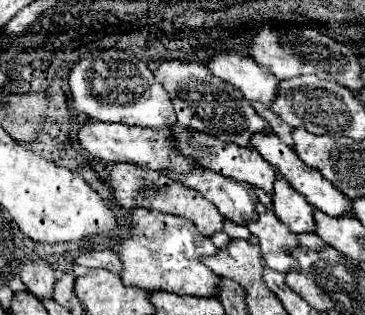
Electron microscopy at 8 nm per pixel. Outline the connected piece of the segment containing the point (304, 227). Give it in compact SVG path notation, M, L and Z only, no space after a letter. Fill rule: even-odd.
M277 177L271 199L277 219L293 233L313 233L313 207L283 177Z

